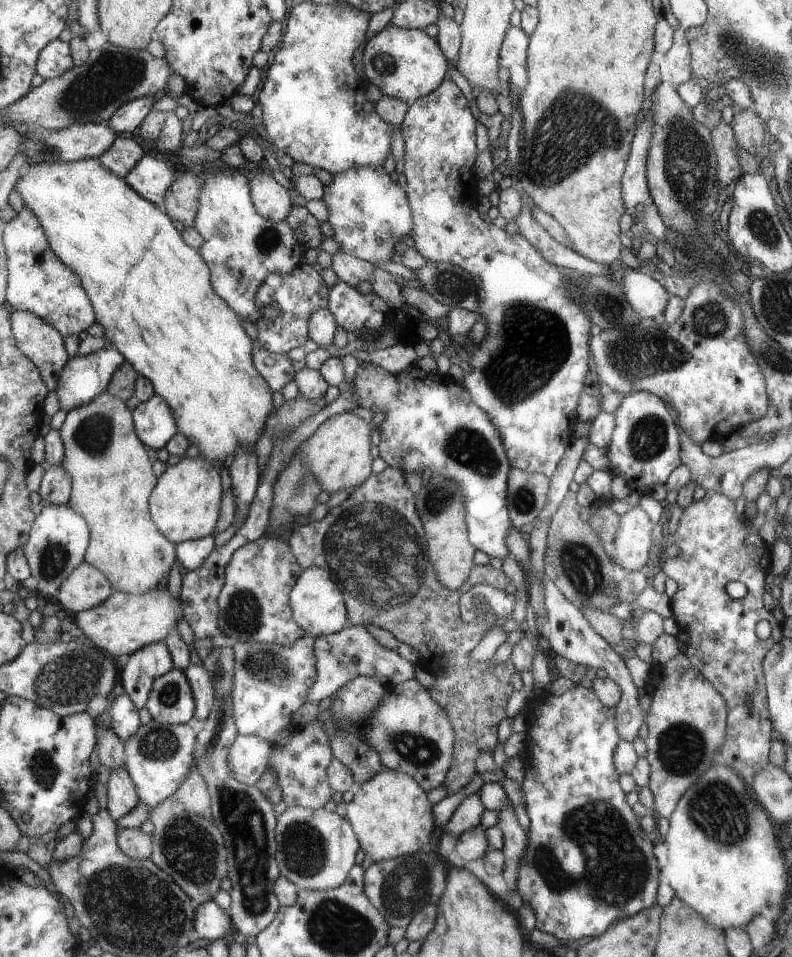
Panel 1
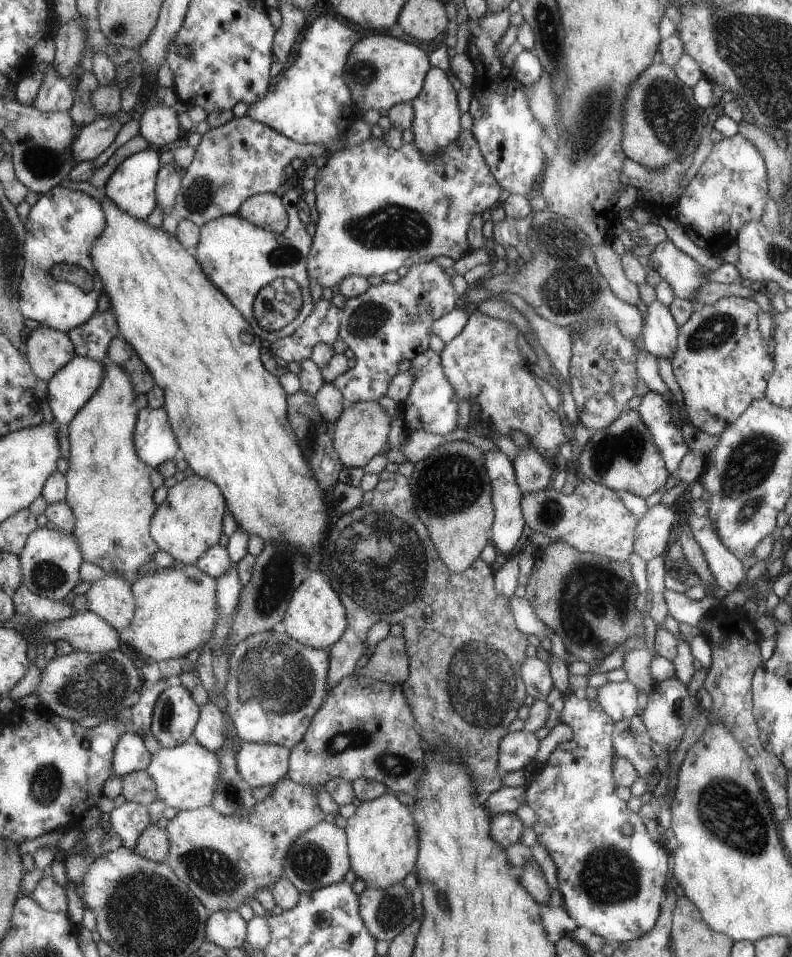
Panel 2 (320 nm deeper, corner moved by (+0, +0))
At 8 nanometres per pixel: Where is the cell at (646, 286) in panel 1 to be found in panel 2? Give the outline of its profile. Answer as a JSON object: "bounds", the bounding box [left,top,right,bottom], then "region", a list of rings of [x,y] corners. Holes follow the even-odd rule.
{"bounds":[641,300,678,360],"region":[[[654,300],[646,305],[645,324],[641,330],[641,348],[654,357],[670,360],[676,347],[678,326],[669,309]]]}

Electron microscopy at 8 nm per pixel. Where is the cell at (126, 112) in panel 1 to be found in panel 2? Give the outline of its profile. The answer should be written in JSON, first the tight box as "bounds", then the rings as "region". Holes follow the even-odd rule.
{"bounds":[72,114,121,163],"region":[[[100,114],[95,122],[81,127],[72,142],[72,152],[77,163],[95,160],[99,154],[103,154],[115,142],[121,125],[119,120]]]}

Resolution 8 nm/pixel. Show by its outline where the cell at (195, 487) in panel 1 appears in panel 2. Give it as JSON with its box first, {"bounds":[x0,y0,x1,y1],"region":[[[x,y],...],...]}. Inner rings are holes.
{"bounds":[151,471,228,565],"region":[[[189,471],[184,480],[169,489],[166,499],[158,506],[151,525],[151,534],[160,548],[175,558],[176,563],[195,565],[206,550],[219,544],[224,533],[224,518],[228,512],[227,499],[221,488],[211,479]]]}

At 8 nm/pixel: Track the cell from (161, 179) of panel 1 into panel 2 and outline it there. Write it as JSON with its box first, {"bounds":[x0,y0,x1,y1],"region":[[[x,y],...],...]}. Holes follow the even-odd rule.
{"bounds":[105,147,161,220],"region":[[[154,147],[146,148],[120,163],[111,174],[105,185],[105,196],[114,200],[121,210],[136,219],[146,220],[158,207],[156,185],[161,168],[159,155],[161,151]]]}

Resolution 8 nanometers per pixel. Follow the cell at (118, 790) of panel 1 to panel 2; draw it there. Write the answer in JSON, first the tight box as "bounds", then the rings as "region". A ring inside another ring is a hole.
{"bounds":[110,801,151,849],"region":[[[125,801],[110,813],[110,824],[120,834],[123,844],[135,849],[143,831],[151,824],[150,808],[136,803]]]}

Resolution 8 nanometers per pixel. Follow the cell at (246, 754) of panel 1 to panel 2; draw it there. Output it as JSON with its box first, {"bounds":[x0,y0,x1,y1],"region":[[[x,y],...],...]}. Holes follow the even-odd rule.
{"bounds":[237,741,291,788],"region":[[[243,741],[237,753],[240,773],[253,788],[275,785],[290,772],[291,751],[273,743]]]}

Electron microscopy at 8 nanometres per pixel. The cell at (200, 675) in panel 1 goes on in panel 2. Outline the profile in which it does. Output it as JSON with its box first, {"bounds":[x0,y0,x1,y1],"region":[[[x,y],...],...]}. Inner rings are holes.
{"bounds":[193,701,228,751],"region":[[[211,701],[201,706],[201,712],[202,716],[196,726],[193,740],[212,751],[217,751],[226,743],[228,720],[221,708]]]}

